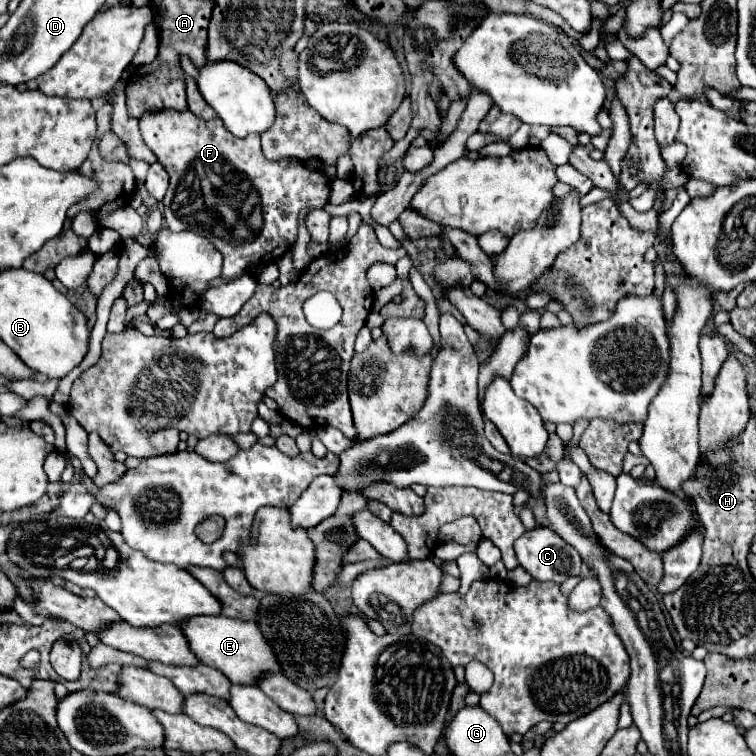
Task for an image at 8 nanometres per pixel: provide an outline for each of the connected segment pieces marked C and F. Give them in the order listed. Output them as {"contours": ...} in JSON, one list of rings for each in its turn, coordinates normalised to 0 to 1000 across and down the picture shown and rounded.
{"contours":[[[[709,697],[709,700],[704,700],[704,702],[696,702],[688,713],[683,713],[680,729],[683,729],[683,737],[685,737],[688,747],[690,747],[706,766],[746,771],[751,763],[767,761],[770,739],[767,739],[767,734],[765,734],[765,729],[762,729],[757,721],[751,721],[741,708],[735,708],[735,705],[733,705],[730,700],[725,700],[725,697]]],[[[212,147],[212,149],[198,149],[196,155],[190,152],[185,157],[185,173],[188,181],[193,187],[193,192],[204,200],[204,205],[209,208],[209,213],[217,218],[217,224],[225,231],[225,247],[222,255],[214,266],[214,276],[220,276],[220,298],[225,306],[254,306],[262,311],[270,311],[286,329],[291,329],[291,335],[296,337],[296,353],[294,353],[294,366],[310,369],[315,366],[328,348],[341,345],[341,348],[362,348],[365,343],[370,343],[376,335],[381,335],[392,319],[392,308],[394,308],[394,282],[399,274],[421,274],[421,271],[431,271],[434,269],[434,253],[437,253],[437,239],[423,229],[423,226],[407,226],[394,210],[370,210],[370,216],[354,216],[354,210],[349,210],[347,205],[347,194],[344,194],[344,179],[328,179],[323,184],[315,184],[310,179],[302,179],[302,173],[296,173],[296,165],[291,163],[291,157],[280,157],[280,160],[270,160],[262,157],[259,152],[254,152],[251,147],[235,149],[235,147]]]]}

